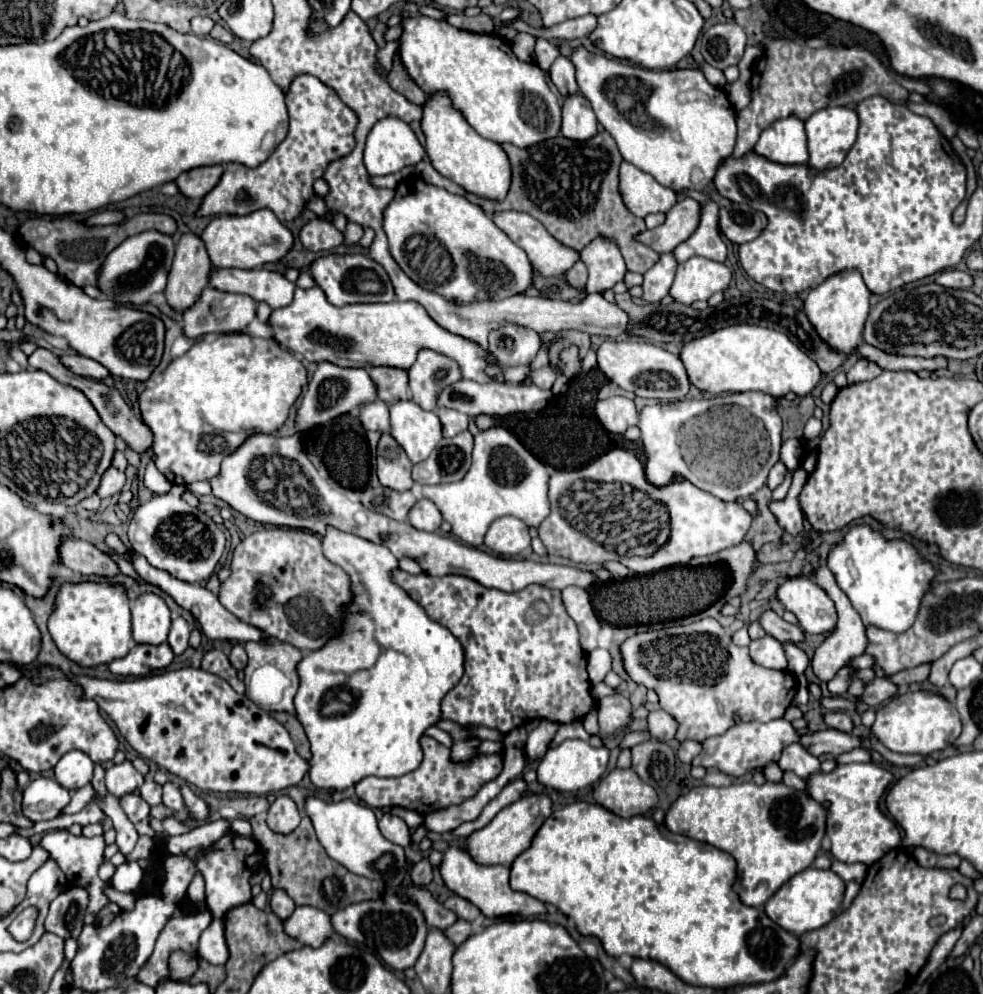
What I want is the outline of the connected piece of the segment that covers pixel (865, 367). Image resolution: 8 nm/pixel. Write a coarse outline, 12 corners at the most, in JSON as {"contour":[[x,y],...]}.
{"contour":[[858,360],[848,372],[848,384],[868,382],[880,374],[880,366]]}

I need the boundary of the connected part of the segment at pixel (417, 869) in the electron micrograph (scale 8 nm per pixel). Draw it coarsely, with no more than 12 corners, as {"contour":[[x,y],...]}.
{"contour":[[428,858],[416,862],[410,878],[416,886],[432,882],[432,866]]}

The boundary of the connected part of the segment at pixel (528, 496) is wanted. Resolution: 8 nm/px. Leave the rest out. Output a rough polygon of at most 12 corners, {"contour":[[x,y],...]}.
{"contour":[[508,430],[474,436],[460,482],[422,486],[458,540],[496,518],[538,528],[548,466]]}

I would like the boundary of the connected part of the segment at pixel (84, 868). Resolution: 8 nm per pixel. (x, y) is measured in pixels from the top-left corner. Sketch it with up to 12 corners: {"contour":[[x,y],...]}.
{"contour":[[44,834],[40,846],[62,868],[70,886],[86,888],[86,924],[110,898],[100,880],[102,836]]}

